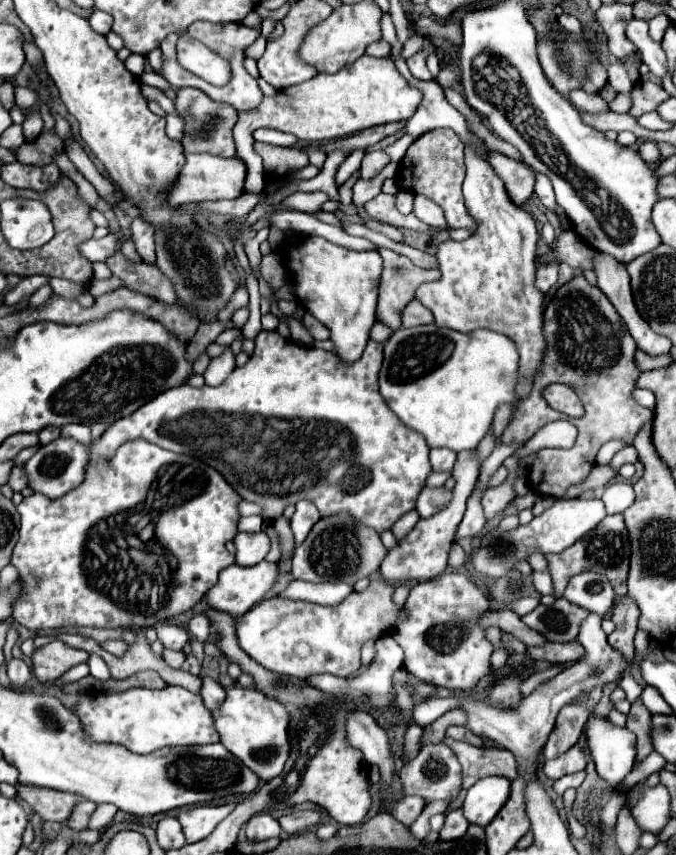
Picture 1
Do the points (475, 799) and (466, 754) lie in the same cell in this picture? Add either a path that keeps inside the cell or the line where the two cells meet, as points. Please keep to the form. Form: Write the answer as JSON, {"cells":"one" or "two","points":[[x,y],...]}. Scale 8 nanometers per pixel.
{"cells":"two","points":[[464,792],[486,777],[500,776],[511,780]]}

